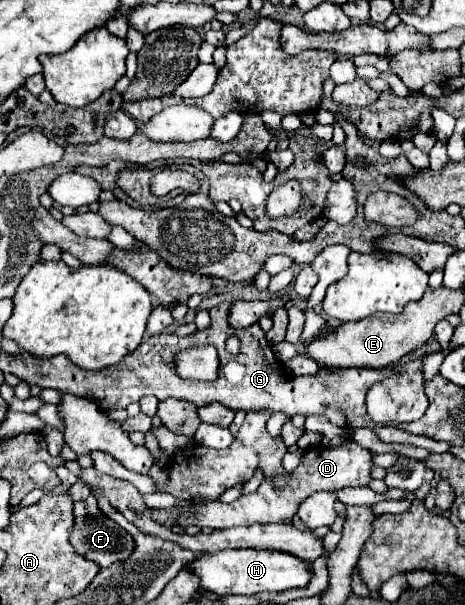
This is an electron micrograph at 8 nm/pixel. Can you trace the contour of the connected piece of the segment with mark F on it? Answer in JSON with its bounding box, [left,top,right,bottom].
[69,496,135,568]

